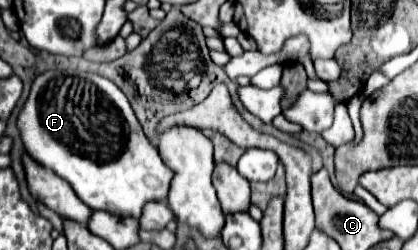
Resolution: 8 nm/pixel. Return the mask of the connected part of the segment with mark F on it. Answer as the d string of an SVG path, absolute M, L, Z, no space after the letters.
M81 70L39 74L17 116L17 128L27 154L67 180L93 210L139 218L145 202L167 198L173 172L143 134L127 96L99 74Z

